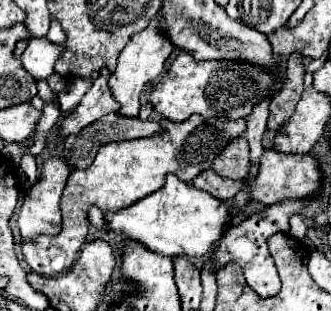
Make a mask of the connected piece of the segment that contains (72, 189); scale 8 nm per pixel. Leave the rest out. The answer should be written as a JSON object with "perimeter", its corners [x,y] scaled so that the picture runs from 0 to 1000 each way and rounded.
{"perimeter":[[[577,370],[565,389],[517,395],[517,415],[480,421],[486,434],[456,434],[456,447],[347,453],[299,479],[287,518],[263,543],[227,543],[196,595],[184,640],[190,736],[166,762],[106,762],[69,775],[69,826],[94,871],[172,891],[215,865],[215,846],[239,826],[239,807],[263,762],[263,666],[293,659],[311,678],[360,678],[402,659],[438,627],[474,614],[498,588],[498,563],[523,556],[547,582],[583,582],[601,556],[637,543],[637,524],[698,460],[704,447],[740,434],[740,383],[613,383],[607,370]]]}

